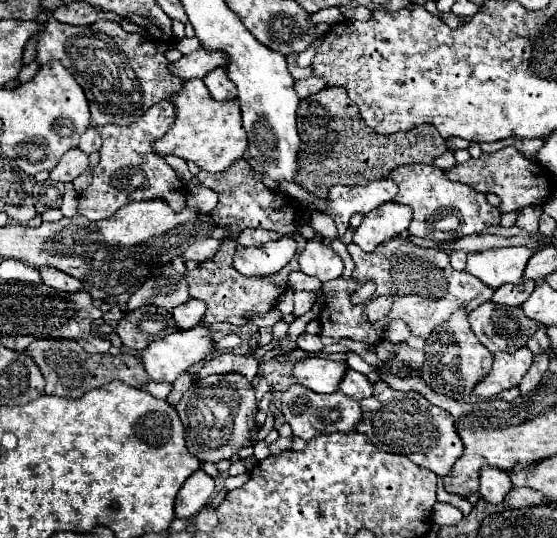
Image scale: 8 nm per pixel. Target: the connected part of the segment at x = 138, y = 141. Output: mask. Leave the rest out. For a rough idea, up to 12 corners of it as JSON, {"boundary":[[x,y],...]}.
{"boundary":[[168,99],[130,125],[104,125],[100,163],[78,213],[106,219],[132,201],[186,205],[156,153],[174,123]]}

